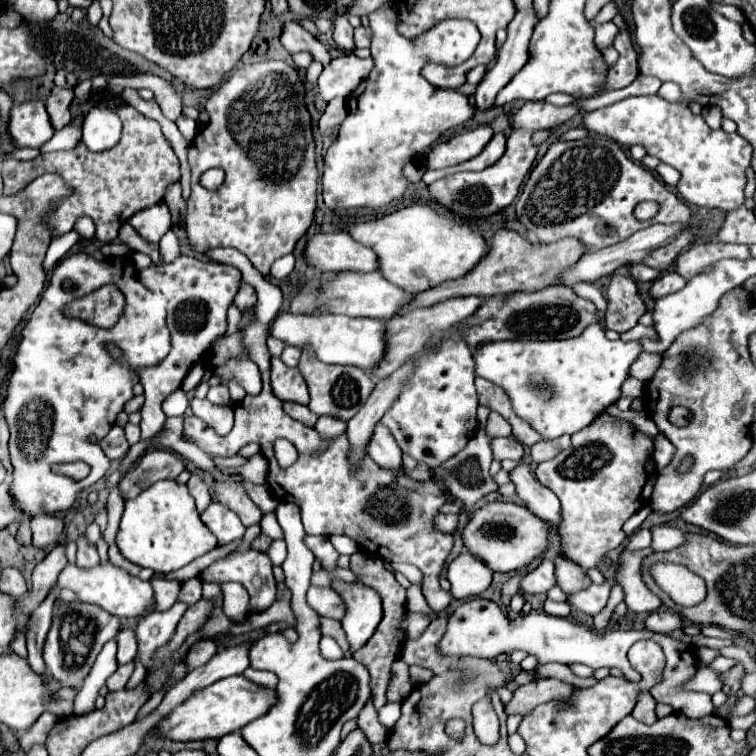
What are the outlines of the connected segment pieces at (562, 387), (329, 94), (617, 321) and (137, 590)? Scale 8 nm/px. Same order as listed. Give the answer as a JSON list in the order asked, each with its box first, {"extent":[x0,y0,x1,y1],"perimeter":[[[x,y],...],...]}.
[{"extent":[474,324,642,440],"perimeter":[[[590,324],[584,328],[584,332],[576,338],[566,340],[506,340],[506,342],[490,342],[478,346],[474,350],[474,362],[476,362],[476,376],[482,376],[498,386],[504,388],[506,396],[510,396],[514,412],[526,420],[544,440],[554,440],[558,436],[572,436],[592,424],[600,412],[604,412],[608,406],[612,406],[620,398],[620,388],[624,380],[628,378],[628,370],[634,364],[634,358],[642,354],[642,348],[636,340],[622,342],[622,340],[608,340],[604,336],[604,330],[600,324]]]},{"extent":[318,54,374,102],"perimeter":[[[354,54],[334,58],[318,78],[322,98],[326,102],[330,102],[336,96],[346,98],[368,76],[372,66],[374,66],[372,56],[366,60],[360,60]]]},{"extent":[604,274,646,332],"perimeter":[[[614,274],[610,286],[608,286],[608,294],[606,294],[606,302],[608,308],[604,314],[604,324],[608,330],[616,330],[616,332],[626,332],[630,328],[634,328],[640,320],[642,314],[646,314],[646,304],[641,298],[637,285],[632,278],[628,276],[620,276]]]},{"extent":[58,564,152,618],"perimeter":[[[66,564],[66,568],[58,576],[60,588],[70,588],[76,592],[76,596],[82,602],[94,602],[106,608],[110,614],[120,618],[130,618],[142,614],[152,602],[152,586],[150,582],[142,582],[136,576],[130,576],[128,572],[122,572],[120,568],[114,568],[112,564],[98,564],[94,568],[78,568],[76,564]]]}]

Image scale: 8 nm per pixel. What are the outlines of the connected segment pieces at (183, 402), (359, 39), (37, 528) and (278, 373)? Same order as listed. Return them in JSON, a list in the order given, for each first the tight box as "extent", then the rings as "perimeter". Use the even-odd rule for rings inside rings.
[{"extent":[162,388,188,416],"perimeter":[[[178,388],[174,394],[166,396],[166,400],[162,402],[162,410],[166,416],[184,416],[188,408],[188,396],[182,388]]]},{"extent":[354,28,370,48],"perimeter":[[[356,28],[354,30],[354,44],[356,48],[368,48],[370,46],[370,28]]]},{"extent":[30,516,64,548],"perimeter":[[[34,516],[30,528],[32,528],[32,544],[38,548],[48,548],[62,536],[64,520],[62,516]]]},{"extent":[272,358,308,404],"perimeter":[[[272,358],[272,390],[284,402],[308,404],[308,386],[298,368],[288,368],[280,358]]]}]

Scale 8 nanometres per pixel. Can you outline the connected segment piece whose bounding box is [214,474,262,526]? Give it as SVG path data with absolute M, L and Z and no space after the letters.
M234 474L230 480L216 480L214 482L214 496L220 504L228 506L230 510L234 510L244 526L252 526L258 524L262 518L260 508L250 500L246 488L242 486L244 480L242 476Z

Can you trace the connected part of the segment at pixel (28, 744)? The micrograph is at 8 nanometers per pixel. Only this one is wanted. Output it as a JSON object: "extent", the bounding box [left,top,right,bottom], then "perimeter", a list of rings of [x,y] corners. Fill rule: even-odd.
{"extent":[20,712,58,752],"perimeter":[[[44,712],[44,714],[34,722],[34,726],[32,726],[26,734],[20,736],[20,744],[22,744],[22,748],[28,752],[28,750],[32,748],[32,744],[36,744],[36,742],[44,744],[48,732],[52,730],[52,726],[54,726],[56,722],[58,722],[56,716],[52,716],[50,712]]]}

